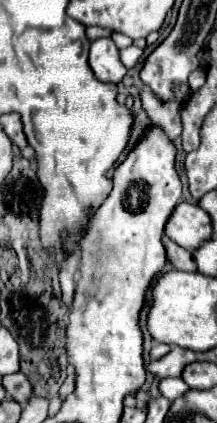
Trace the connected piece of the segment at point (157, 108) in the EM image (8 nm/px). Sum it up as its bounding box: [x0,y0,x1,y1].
[140,86,182,139]

